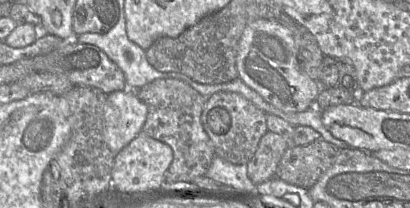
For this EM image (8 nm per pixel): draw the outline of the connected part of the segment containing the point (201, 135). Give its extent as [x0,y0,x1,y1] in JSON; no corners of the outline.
[135,78,215,181]

